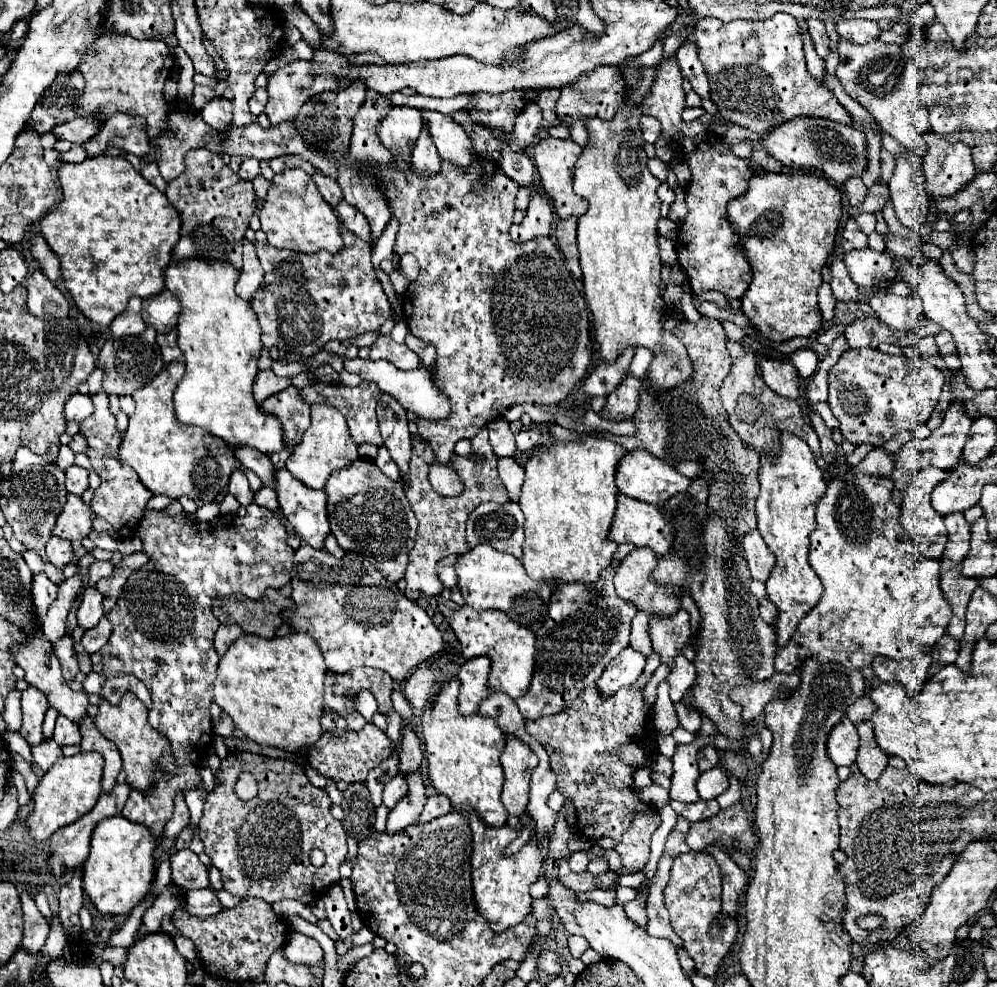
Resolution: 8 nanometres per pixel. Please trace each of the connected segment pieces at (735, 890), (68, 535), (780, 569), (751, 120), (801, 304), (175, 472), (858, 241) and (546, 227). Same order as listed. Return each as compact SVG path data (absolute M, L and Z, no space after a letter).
M707 847L707 853L713 855L721 867L721 875L723 875L723 913L733 917L737 915L737 909L739 909L739 901L741 901L741 895L745 893L747 889L747 873L723 851L719 851L717 847Z
M67 495L67 503L57 517L53 527L55 537L67 541L81 541L91 533L91 507L83 503L77 495Z
M783 433L781 453L777 459L763 455L759 467L761 493L757 497L757 529L763 535L767 547L775 553L777 563L767 579L767 597L777 607L777 647L785 647L793 637L799 621L819 603L823 585L809 565L809 533L815 529L815 507L827 489L823 473L815 465L815 457L805 441Z
M777 13L767 21L731 23L705 17L697 21L687 41L699 47L699 61L711 85L711 101L717 105L719 113L733 123L759 135L767 135L767 131L797 117L819 117L853 125L849 111L807 71L795 17Z
M763 173L749 181L749 191L729 203L731 227L739 233L747 259L753 267L753 281L741 299L743 313L773 343L793 337L809 337L821 329L821 311L817 289L821 287L821 269L835 247L841 219L841 193L827 179L809 173Z
M171 363L147 387L135 391L133 401L137 409L129 419L117 459L119 463L133 467L141 483L153 495L167 495L169 499L187 495L197 503L197 507L201 507L215 501L215 497L227 487L231 473L241 469L241 463L235 461L227 443L203 429L187 427L177 419L173 409L173 391L181 381L183 371L183 363Z
M849 219L843 233L841 233L841 245L845 251L855 251L855 249L865 249L867 247L867 235L859 229L855 219Z
M537 191L531 193L525 219L519 225L511 227L513 241L529 241L535 237L547 237L553 225L553 207L547 197L541 197Z

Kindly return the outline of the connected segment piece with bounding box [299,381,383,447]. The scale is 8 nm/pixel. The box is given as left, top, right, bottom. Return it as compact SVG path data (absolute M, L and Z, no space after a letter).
M313 381L307 387L299 389L299 395L301 395L303 403L307 403L307 405L325 403L325 405L331 405L337 411L341 411L343 417L347 419L353 443L357 443L357 445L371 443L371 445L377 445L377 447L383 445L383 439L381 439L379 427L377 427L377 417L375 417L375 407L377 407L377 401L381 397L381 391L373 383L363 381L359 387L347 387L347 385L327 385L327 383Z

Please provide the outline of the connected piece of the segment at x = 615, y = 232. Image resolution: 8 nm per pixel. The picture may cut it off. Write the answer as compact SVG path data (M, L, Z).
M629 99L619 107L619 113L613 121L587 119L585 127L591 137L591 145L583 149L577 165L575 165L575 183L573 189L577 195L587 199L589 209L579 217L577 225L577 245L581 255L581 271L583 271L583 291L587 299L587 307L591 311L593 337L597 341L599 359L605 363L613 363L627 347L645 347L653 351L651 367L643 377L643 387L661 395L677 385L687 383L693 375L693 365L687 355L683 343L671 333L663 329L663 323L669 315L667 305L661 299L659 283L661 283L661 259L657 247L657 221L659 221L659 197L655 195L659 187L659 179L655 179L647 167L647 155L643 149L643 137L639 129L641 107L631 109Z

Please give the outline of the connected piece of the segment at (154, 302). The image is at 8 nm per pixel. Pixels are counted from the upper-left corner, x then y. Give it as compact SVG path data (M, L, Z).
M167 289L159 295L143 299L143 321L157 333L169 333L175 329L179 313L179 299L175 299L175 295L171 295Z

